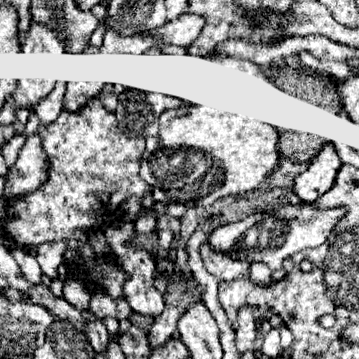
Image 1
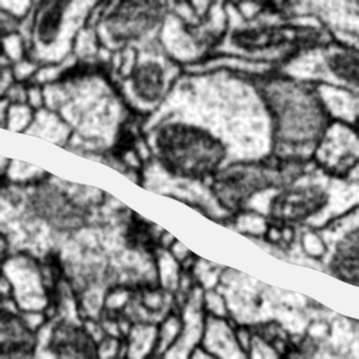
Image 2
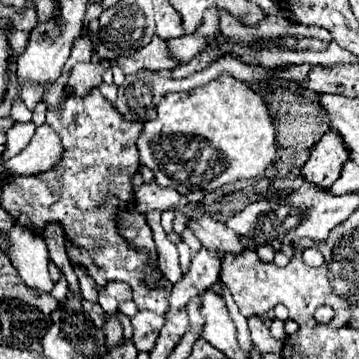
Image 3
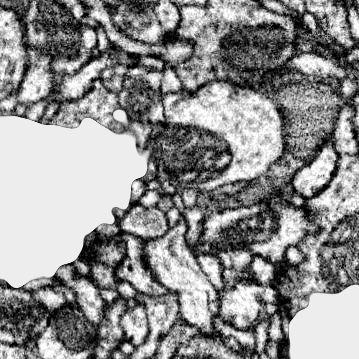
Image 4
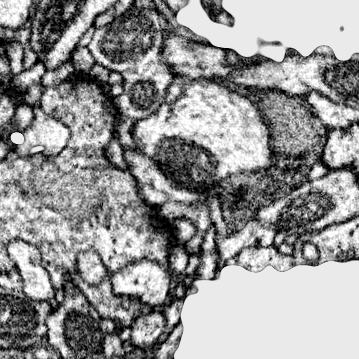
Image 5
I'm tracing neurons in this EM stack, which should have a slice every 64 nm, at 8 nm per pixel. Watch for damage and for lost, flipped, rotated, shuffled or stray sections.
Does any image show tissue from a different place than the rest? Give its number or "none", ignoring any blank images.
none

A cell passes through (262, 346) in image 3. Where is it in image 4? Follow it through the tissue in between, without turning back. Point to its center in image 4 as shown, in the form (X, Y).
(244, 305)

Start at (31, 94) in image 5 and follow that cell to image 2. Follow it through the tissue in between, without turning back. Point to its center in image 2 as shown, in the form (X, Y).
(34, 97)

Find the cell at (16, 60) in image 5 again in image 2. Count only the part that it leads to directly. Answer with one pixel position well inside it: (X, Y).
(13, 46)

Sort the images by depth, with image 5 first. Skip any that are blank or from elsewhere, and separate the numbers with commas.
5, 2, 3, 1, 4

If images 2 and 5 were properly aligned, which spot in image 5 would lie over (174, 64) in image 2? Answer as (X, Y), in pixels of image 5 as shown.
(168, 79)

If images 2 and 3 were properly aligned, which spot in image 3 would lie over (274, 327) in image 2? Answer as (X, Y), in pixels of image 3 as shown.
(279, 317)

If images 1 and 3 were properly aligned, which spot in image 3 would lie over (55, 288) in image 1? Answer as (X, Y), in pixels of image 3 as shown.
(59, 268)

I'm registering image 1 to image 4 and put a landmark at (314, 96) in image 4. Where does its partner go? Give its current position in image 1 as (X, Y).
(317, 79)

